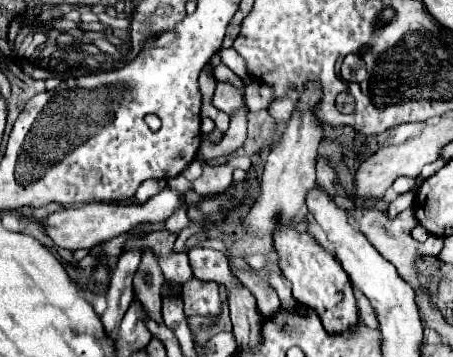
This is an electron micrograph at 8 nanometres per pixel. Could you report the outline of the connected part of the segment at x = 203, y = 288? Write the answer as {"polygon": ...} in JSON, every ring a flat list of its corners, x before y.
{"polygon":[[191,278,183,284,181,298,185,304,185,316,219,316,221,300,219,286,215,282,199,282]]}

